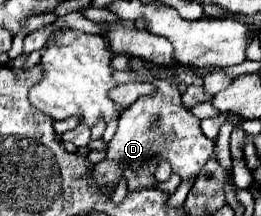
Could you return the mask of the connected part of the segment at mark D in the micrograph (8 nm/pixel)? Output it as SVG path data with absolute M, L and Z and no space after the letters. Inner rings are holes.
M130 57L128 69L136 75L136 81L152 83L156 91L148 97L140 97L132 107L124 109L124 113L120 115L118 131L106 149L106 159L94 167L94 175L98 177L98 181L106 181L106 185L116 187L120 177L124 175L128 179L128 189L152 187L154 171L162 161L168 161L172 165L172 171L178 173L182 179L190 179L192 175L200 173L200 169L212 157L216 143L202 133L200 119L196 119L188 109L182 107L178 85L156 77L148 61L138 57ZM156 119L160 121L158 127L150 127Z

